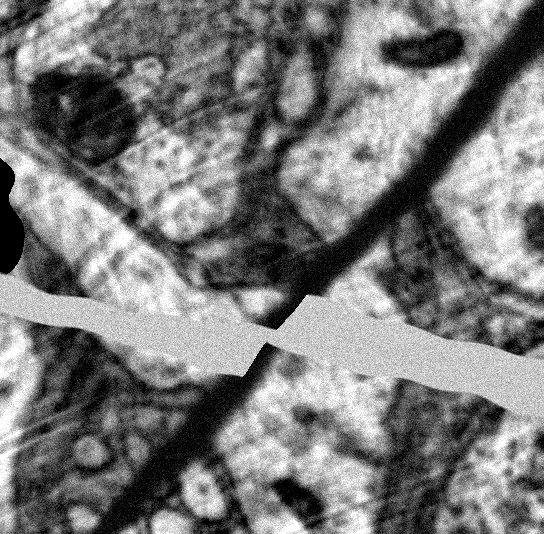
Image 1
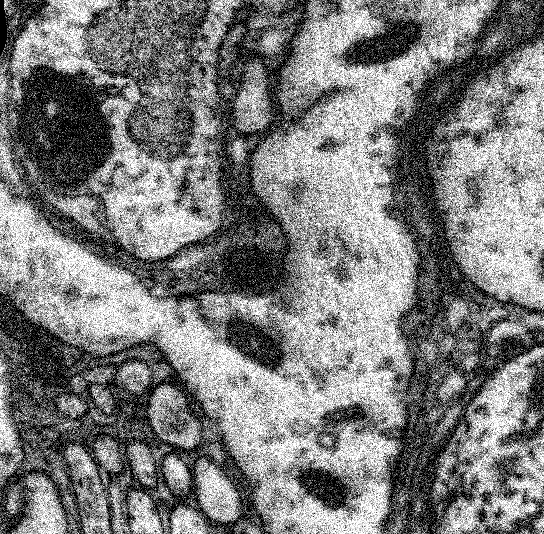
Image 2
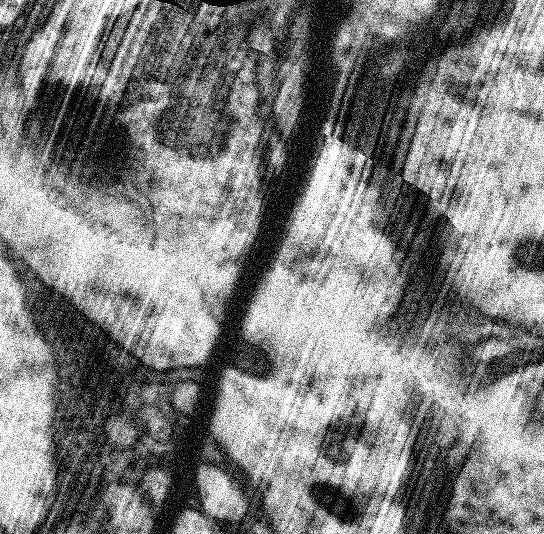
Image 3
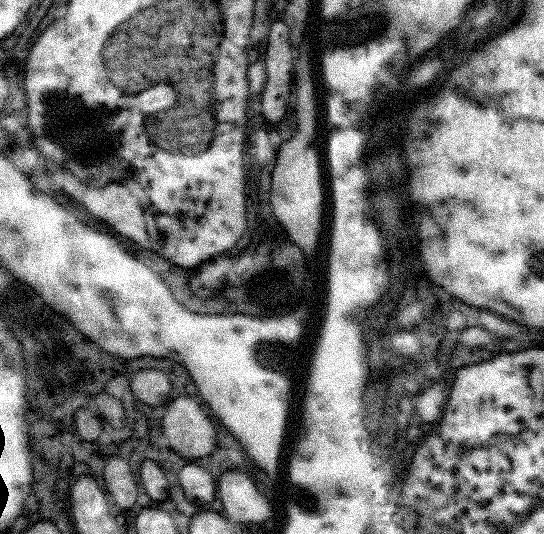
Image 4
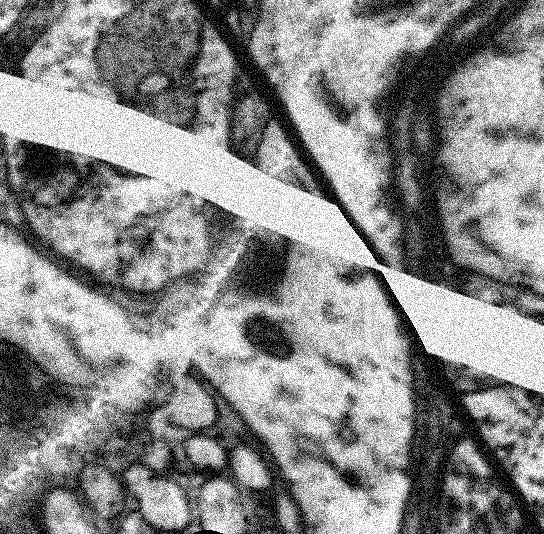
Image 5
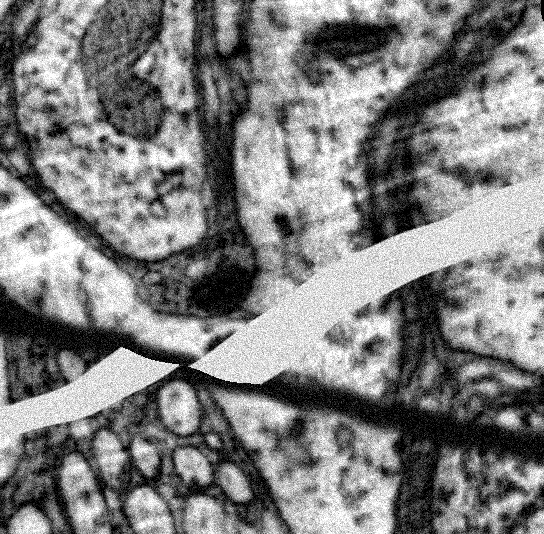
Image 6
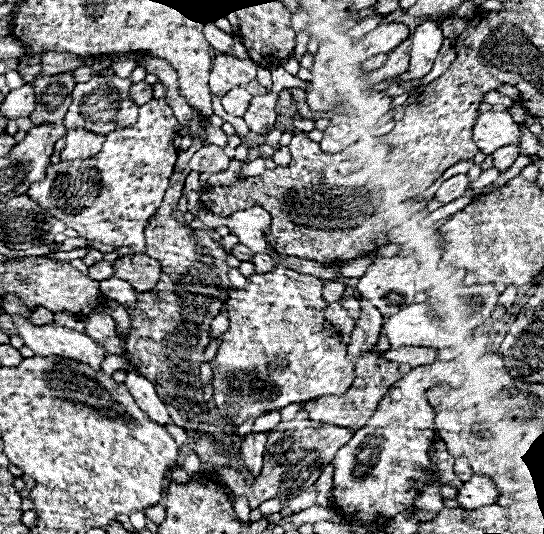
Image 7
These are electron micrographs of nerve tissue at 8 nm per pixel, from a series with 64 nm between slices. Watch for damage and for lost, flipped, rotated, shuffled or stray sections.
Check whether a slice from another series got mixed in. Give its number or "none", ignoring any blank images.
7

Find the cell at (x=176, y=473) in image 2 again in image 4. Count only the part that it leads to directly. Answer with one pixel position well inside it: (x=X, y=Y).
(x=198, y=485)

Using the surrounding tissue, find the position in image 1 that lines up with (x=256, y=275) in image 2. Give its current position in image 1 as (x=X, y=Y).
(x=288, y=271)

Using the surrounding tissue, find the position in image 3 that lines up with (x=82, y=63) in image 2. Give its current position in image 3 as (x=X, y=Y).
(x=95, y=71)

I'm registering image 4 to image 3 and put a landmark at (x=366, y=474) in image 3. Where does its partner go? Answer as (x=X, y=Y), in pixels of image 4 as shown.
(x=333, y=469)

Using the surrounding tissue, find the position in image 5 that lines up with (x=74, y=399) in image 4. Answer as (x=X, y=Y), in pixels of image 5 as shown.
(x=38, y=431)

